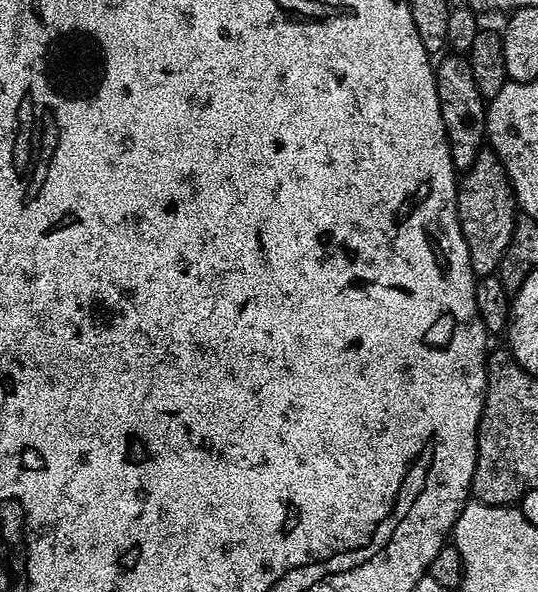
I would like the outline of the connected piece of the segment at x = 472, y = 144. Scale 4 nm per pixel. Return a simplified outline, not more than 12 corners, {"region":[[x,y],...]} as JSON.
{"region":[[442,56],[437,94],[453,168],[486,148],[487,105],[468,60]]}

